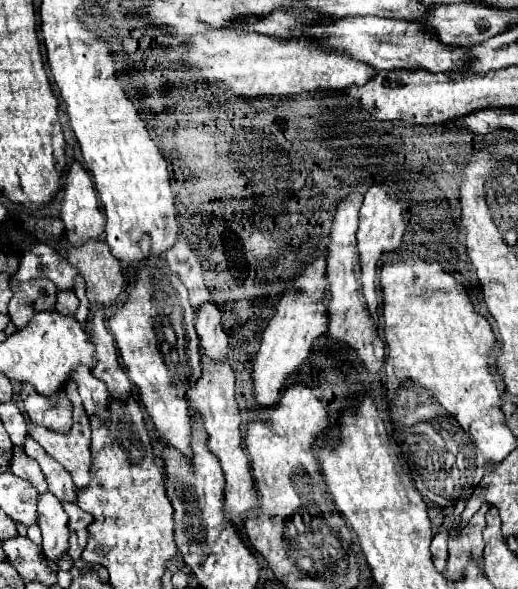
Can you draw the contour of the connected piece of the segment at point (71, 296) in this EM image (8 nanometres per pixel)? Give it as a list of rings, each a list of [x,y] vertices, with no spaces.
[[[74,290],[57,291],[56,310],[61,314],[75,314],[79,307],[79,299]]]

